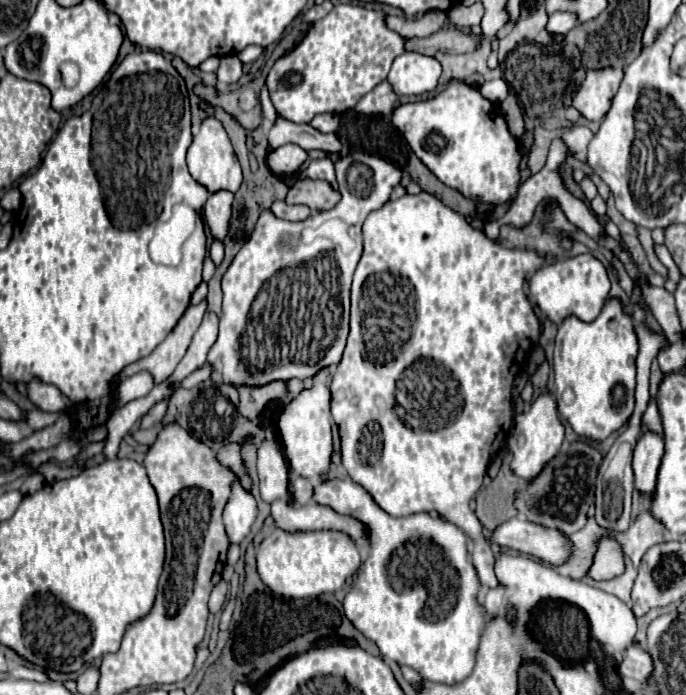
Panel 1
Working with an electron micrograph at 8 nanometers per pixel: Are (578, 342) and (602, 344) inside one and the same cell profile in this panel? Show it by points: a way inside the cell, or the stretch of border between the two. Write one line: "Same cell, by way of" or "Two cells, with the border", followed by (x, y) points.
Same cell, by way of (598, 345)

